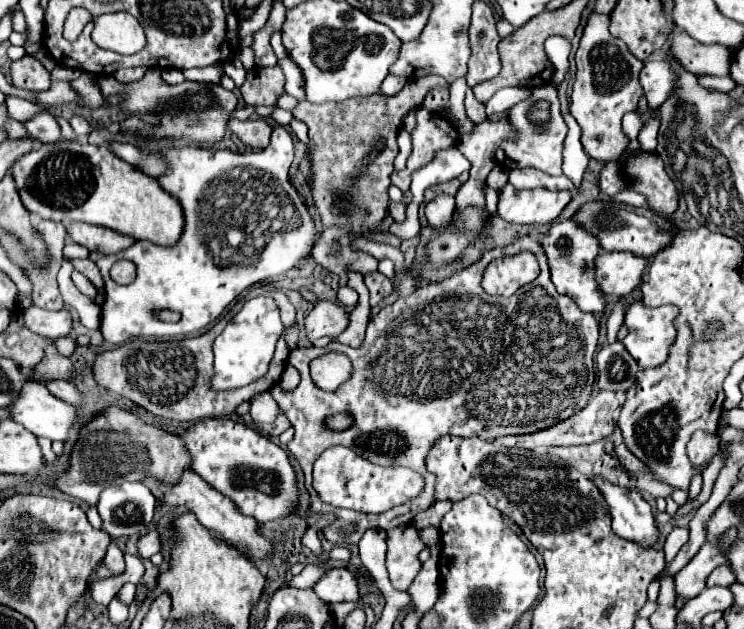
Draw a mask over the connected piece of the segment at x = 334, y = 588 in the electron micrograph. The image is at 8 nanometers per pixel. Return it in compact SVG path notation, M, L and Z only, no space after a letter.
M330 569L314 587L312 591L328 605L340 601L358 601L360 589L356 577L348 569Z

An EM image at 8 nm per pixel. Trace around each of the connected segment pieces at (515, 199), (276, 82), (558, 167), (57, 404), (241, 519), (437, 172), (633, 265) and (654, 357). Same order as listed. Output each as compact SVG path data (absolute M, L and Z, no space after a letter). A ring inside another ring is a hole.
M506 183L498 193L498 217L508 223L546 225L554 221L572 199L570 191L516 189Z
M280 65L250 69L244 85L240 87L246 105L274 105L276 97L280 97L282 91L284 91L284 73Z
M552 84L536 87L532 89L532 99L526 99L526 101L520 101L518 105L510 107L508 111L508 121L512 123L512 127L516 129L516 139L508 139L506 145L500 145L500 149L496 151L496 161L508 169L514 169L514 167L534 167L534 169L540 169L540 171L548 171L548 175L562 175L562 145L564 145L564 139L566 139L566 133L568 133L568 127L560 115L560 101L556 87ZM536 101L548 101L550 103L550 125L546 127L546 131L540 131L538 127L534 127L526 113L528 109L536 103Z
M26 381L12 401L12 419L32 431L36 437L64 441L68 429L76 425L78 415L72 405L56 399L38 381Z
M186 469L180 477L180 481L176 481L176 485L168 485L166 481L160 481L156 477L146 477L142 479L142 485L146 485L154 497L162 503L162 505L170 505L170 507L186 507L190 509L198 521L208 527L208 529L214 529L218 531L220 535L224 535L226 539L230 539L236 547L240 549L246 549L250 551L254 557L266 557L270 555L272 551L272 545L270 541L258 533L258 527L256 527L256 519L252 517L244 517L242 513L236 511L236 507L232 505L232 501L228 501L228 497L222 497L220 493L214 493L214 489L208 489L208 485L204 485L204 481L190 469Z
M458 149L438 151L434 157L436 157L434 161L430 161L428 165L424 165L422 169L416 169L416 173L412 173L410 191L412 191L412 201L416 205L422 203L422 195L424 195L426 187L432 187L434 183L450 181L470 169L468 159Z
M600 253L594 261L594 277L604 295L624 297L636 289L646 269L646 259L632 253Z
M636 301L634 305L628 307L626 311L626 327L628 327L628 335L624 337L624 347L628 349L628 353L636 359L636 363L640 365L640 369L652 369L652 367L660 367L666 363L672 341L676 339L676 327L674 327L674 319L678 315L678 309L672 305L662 305L662 307L644 307L640 301Z

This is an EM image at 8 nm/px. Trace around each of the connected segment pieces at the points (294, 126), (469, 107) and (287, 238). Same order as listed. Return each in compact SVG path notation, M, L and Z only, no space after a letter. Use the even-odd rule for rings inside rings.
M294 117L292 123L290 123L290 129L294 131L294 135L296 135L304 145L308 145L308 127L306 127L302 121L298 121L298 119Z
M472 89L466 91L466 99L464 99L464 107L466 107L466 117L472 121L472 123L480 123L486 119L486 113L484 113L484 105L480 101L476 101L476 97L472 95Z
M274 127L270 147L264 151L232 153L222 149L202 147L158 147L158 143L140 139L136 143L146 153L160 153L166 173L156 177L160 187L180 201L184 211L184 229L180 239L170 247L152 245L150 241L136 241L128 249L102 257L96 265L104 277L104 303L100 331L106 343L120 345L130 339L158 339L162 335L190 335L214 323L222 311L242 291L258 281L276 277L292 269L306 253L310 253L316 235L316 223L300 193L290 185L288 169L294 159L294 139L286 127ZM118 259L136 263L136 279L130 285L118 285L110 277L110 267ZM154 309L172 309L182 315L178 323L164 323L152 317Z

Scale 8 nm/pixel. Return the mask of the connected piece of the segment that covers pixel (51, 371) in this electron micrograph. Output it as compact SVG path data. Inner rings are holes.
M56 347L46 349L44 361L36 367L36 379L48 381L48 379L68 379L72 377L72 363L56 351Z

